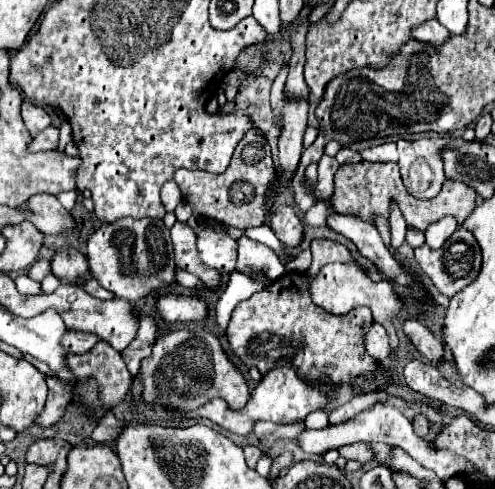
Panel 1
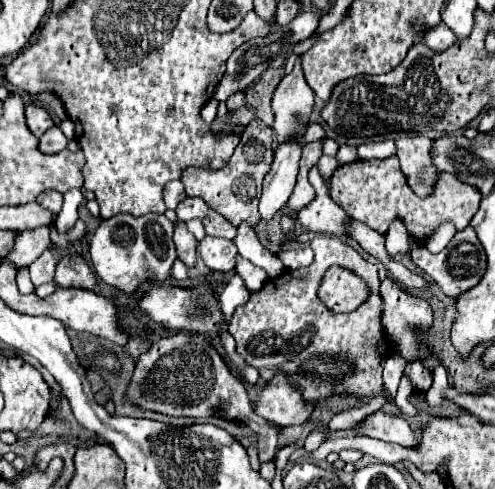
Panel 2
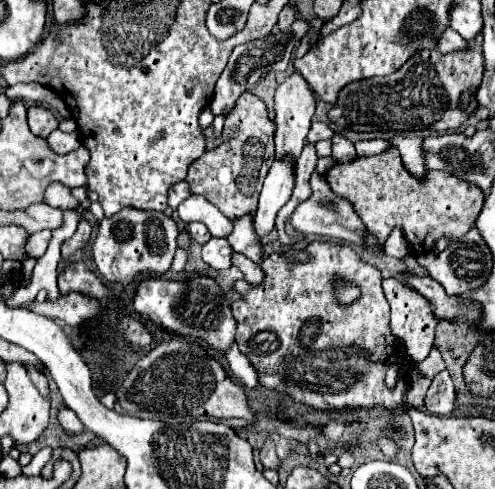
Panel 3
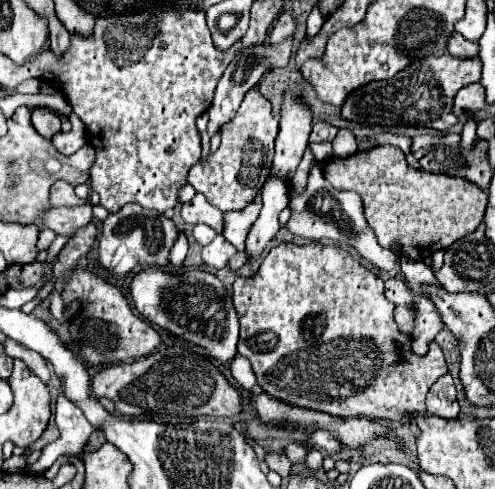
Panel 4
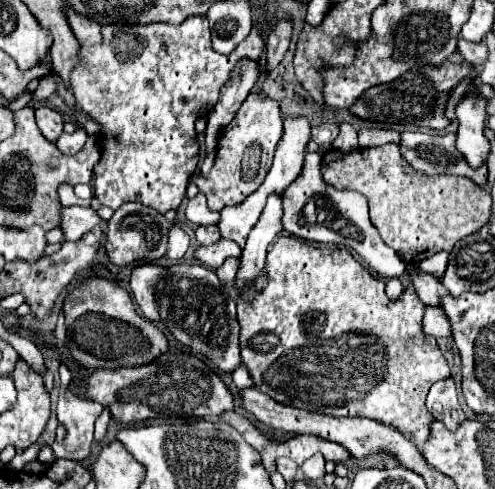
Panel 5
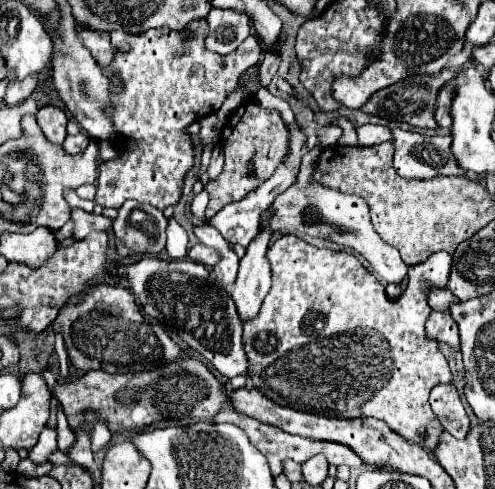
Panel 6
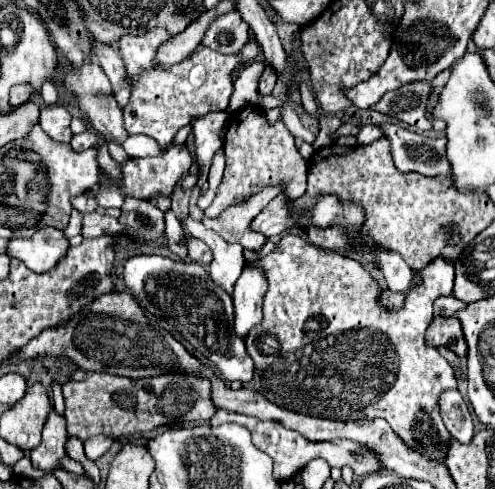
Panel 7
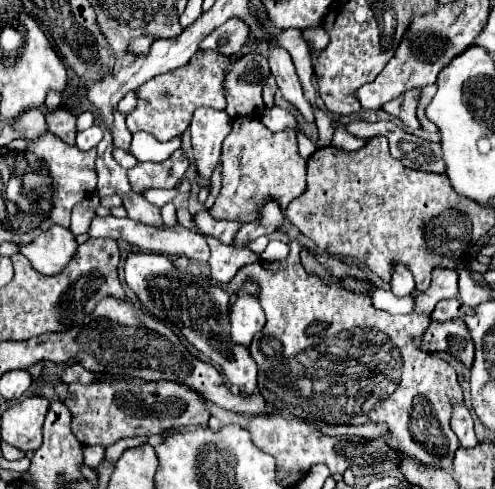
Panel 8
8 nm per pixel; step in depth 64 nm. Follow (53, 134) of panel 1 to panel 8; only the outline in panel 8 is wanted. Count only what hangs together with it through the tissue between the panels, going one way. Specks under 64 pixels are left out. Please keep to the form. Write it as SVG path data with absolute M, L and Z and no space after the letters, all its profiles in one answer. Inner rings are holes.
M92 126L92 128L84 130L84 132L78 132L78 136L76 136L76 146L78 146L80 150L90 150L90 148L98 146L100 140L102 140L102 128L100 128L100 126Z

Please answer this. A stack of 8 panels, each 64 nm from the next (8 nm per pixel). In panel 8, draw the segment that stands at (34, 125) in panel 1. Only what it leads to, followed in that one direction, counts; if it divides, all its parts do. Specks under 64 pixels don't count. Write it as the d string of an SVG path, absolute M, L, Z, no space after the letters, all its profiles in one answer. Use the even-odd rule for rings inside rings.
M68 110L46 112L46 122L48 122L48 130L54 136L58 136L62 142L66 144L76 142L76 116L74 114L70 114Z

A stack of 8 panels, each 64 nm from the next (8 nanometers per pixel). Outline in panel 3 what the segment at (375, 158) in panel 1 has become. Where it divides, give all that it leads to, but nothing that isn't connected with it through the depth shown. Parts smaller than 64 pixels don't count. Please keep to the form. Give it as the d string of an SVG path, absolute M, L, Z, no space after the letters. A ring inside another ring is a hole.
M362 140L362 142L356 142L356 152L358 152L358 156L374 156L380 150L384 152L384 148L388 148L388 146L390 144L386 140Z

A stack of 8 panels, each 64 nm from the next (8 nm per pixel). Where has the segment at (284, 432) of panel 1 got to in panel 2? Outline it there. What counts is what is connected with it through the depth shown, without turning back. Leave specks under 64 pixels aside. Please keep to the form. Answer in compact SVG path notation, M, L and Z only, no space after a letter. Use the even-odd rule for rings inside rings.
M178 332L154 342L152 348L138 358L124 400L132 406L162 412L168 416L212 418L220 414L226 418L244 420L246 424L250 424L250 430L258 432L260 462L264 464L276 458L278 430L254 412L244 384L232 376L222 356L210 346L208 338L202 334Z

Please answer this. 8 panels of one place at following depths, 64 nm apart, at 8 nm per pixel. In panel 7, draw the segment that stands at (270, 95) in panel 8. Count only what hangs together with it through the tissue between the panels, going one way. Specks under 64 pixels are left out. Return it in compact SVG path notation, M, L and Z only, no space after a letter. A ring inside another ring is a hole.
M266 66L266 72L260 78L260 94L262 96L270 96L274 84L276 84L276 72L270 66Z

